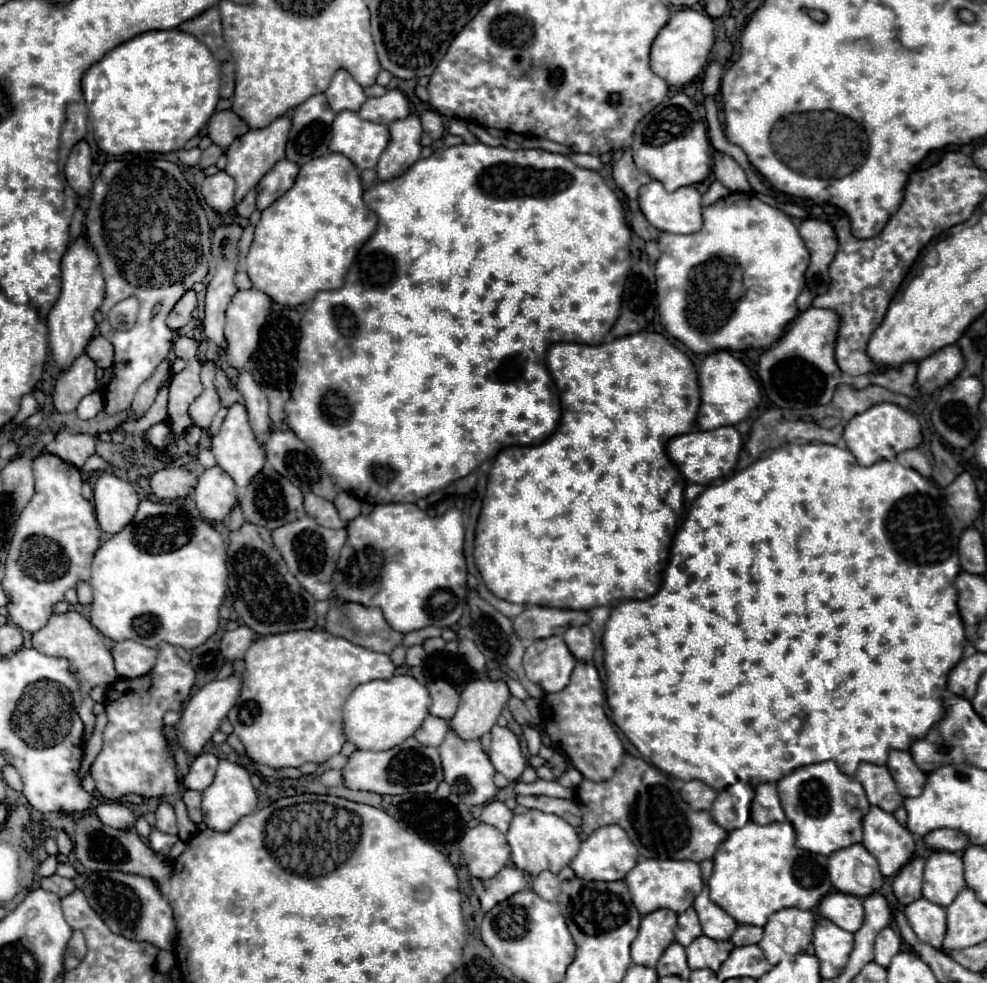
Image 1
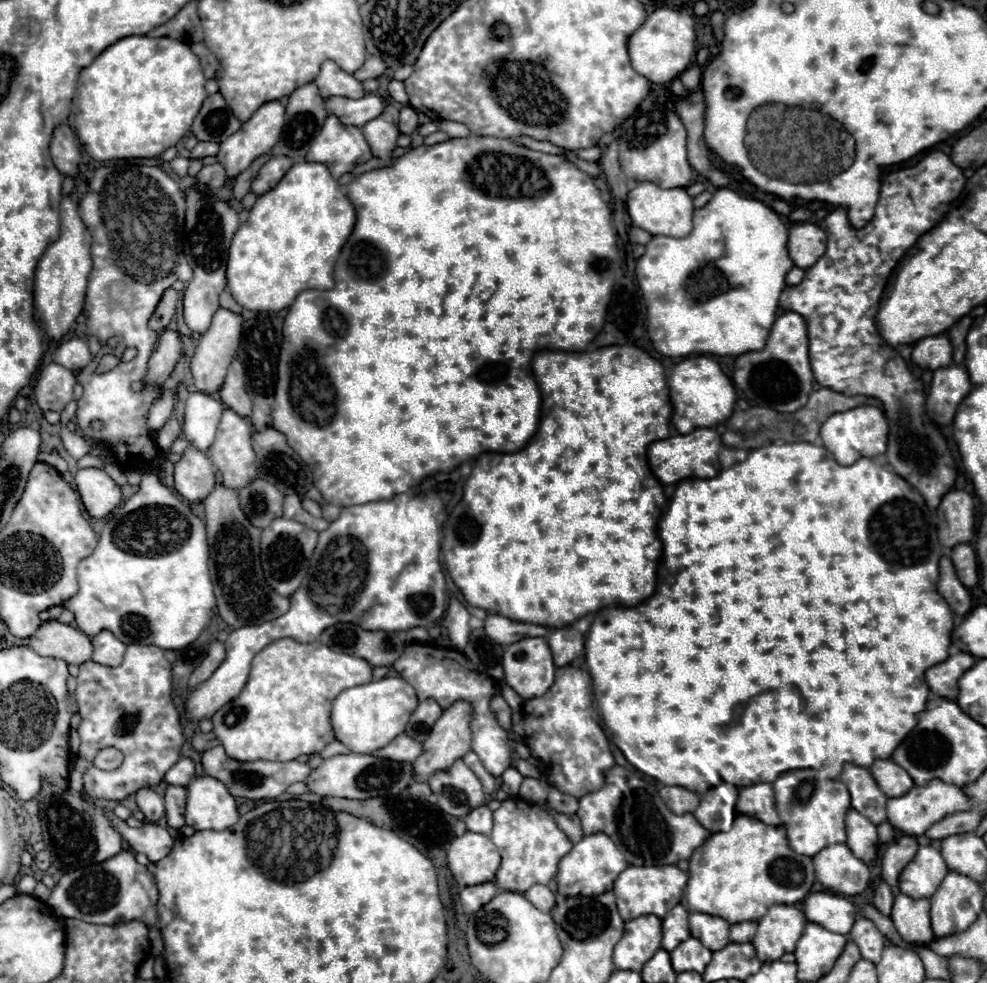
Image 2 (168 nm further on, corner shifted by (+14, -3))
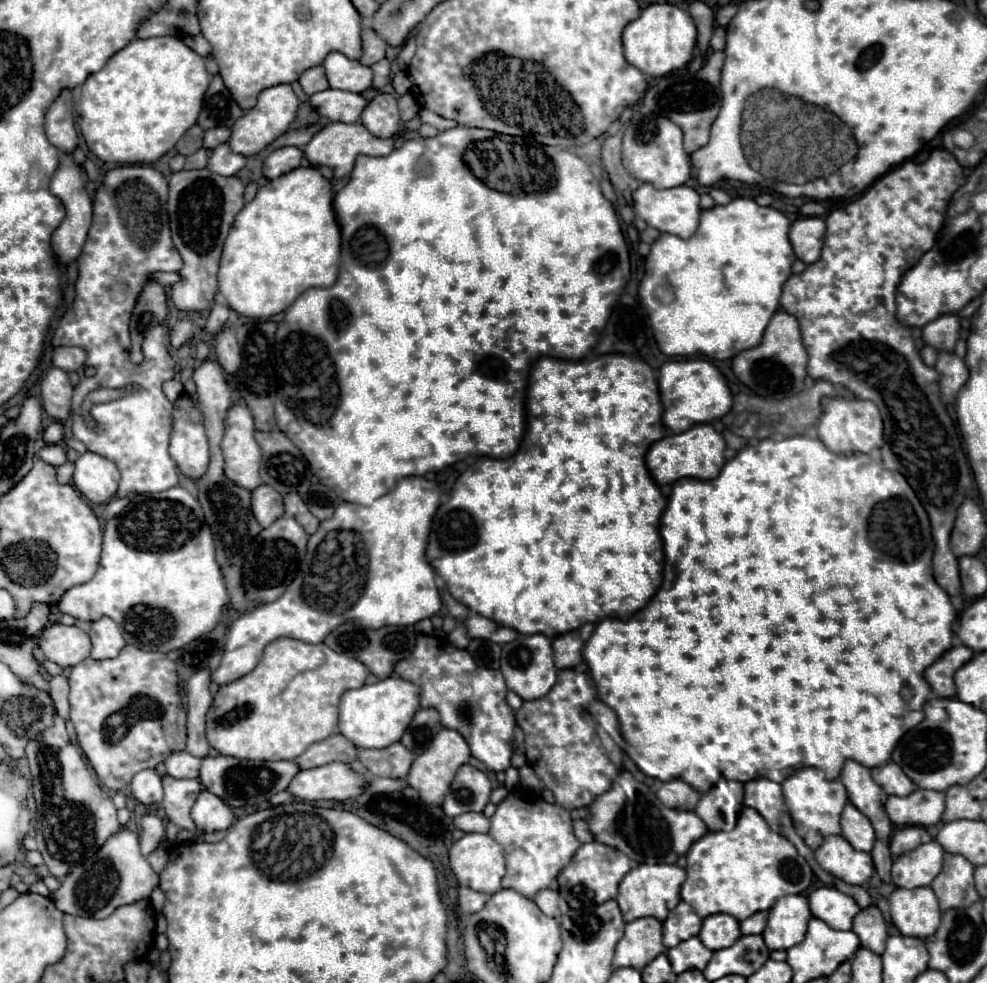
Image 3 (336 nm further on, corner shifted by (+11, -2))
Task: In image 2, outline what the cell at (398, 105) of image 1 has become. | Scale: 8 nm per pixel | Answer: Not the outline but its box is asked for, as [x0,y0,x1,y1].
[326,95,384,127]

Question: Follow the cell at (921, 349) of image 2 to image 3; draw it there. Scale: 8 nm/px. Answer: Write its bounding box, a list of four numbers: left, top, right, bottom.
[923,314,959,350]

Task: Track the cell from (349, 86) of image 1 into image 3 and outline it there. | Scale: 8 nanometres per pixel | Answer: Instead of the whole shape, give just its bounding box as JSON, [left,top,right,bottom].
[323,52,373,92]

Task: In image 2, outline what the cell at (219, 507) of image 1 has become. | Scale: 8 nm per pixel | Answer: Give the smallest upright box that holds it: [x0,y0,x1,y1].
[174,449,216,503]

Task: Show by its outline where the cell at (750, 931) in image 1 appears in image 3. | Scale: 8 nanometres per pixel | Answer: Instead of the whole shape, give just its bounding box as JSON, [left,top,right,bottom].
[741,912,769,934]

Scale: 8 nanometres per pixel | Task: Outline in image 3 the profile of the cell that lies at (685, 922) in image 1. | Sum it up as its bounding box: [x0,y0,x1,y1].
[663,900,703,948]

